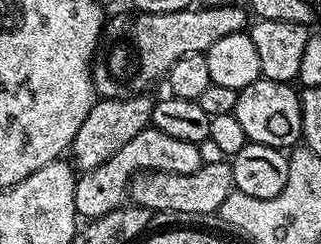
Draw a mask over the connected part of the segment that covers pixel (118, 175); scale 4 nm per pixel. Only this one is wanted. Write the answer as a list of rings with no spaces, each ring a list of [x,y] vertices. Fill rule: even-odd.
[[[148,128],[137,132],[125,148],[113,152],[105,164],[80,173],[75,180],[75,213],[80,219],[100,218],[124,205],[129,194],[129,183],[136,174],[148,170],[160,170],[170,174],[192,174],[204,165],[198,145],[189,140],[177,140],[177,136],[169,136],[165,132]]]

